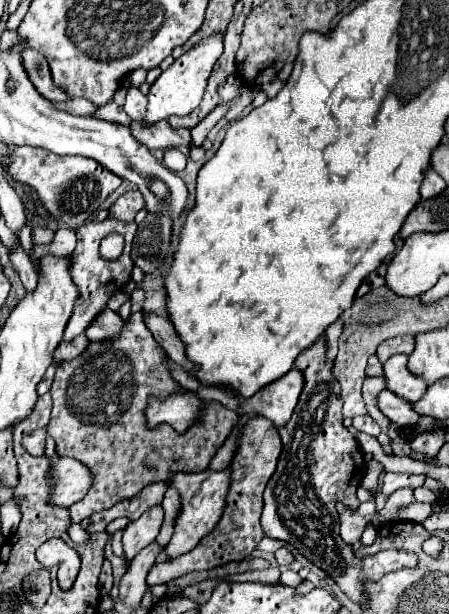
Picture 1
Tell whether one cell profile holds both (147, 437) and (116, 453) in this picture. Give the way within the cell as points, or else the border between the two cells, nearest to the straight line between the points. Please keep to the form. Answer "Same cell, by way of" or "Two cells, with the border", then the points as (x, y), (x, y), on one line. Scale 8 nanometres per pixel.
Same cell, by way of (134, 445)

